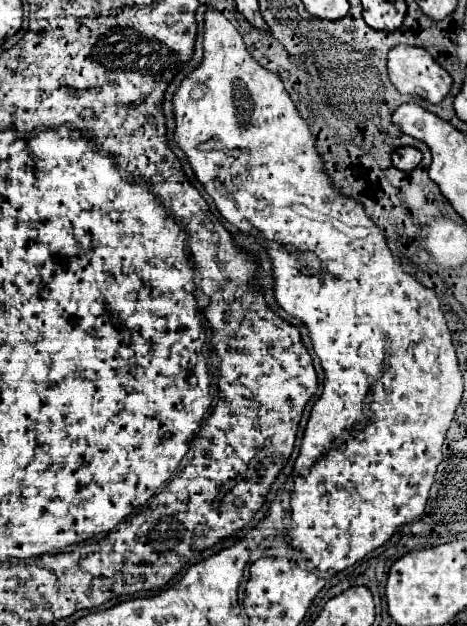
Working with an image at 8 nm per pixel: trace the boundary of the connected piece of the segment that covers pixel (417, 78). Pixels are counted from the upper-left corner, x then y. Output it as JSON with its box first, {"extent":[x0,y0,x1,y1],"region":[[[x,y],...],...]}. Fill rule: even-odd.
{"extent":[387,44,451,104],"region":[[[409,44],[393,46],[387,54],[387,74],[389,74],[389,80],[393,82],[393,86],[401,94],[419,96],[431,104],[439,104],[451,90],[451,76],[437,62],[433,62],[429,52],[421,50],[419,46],[409,46]]]}

